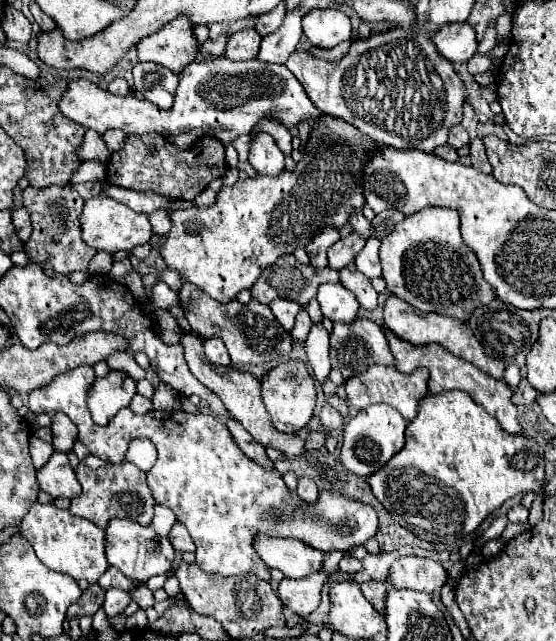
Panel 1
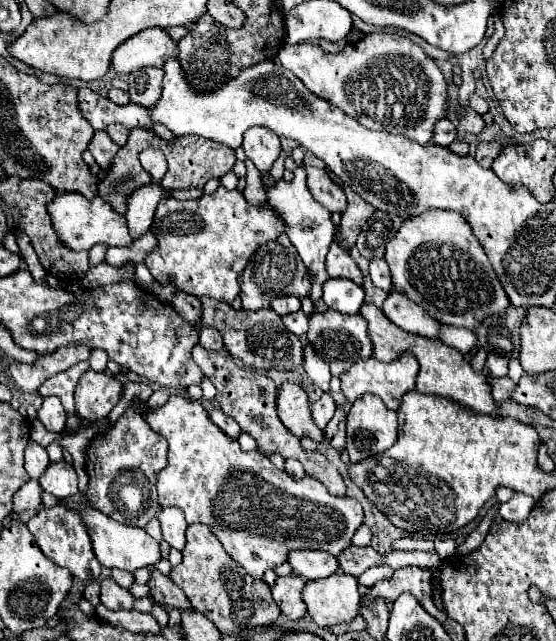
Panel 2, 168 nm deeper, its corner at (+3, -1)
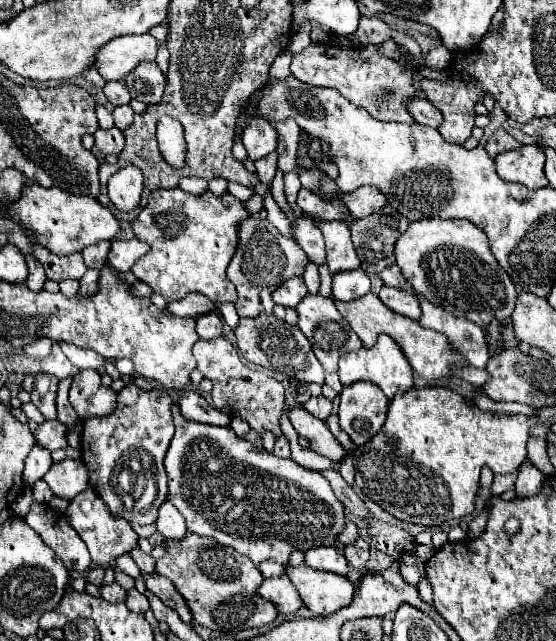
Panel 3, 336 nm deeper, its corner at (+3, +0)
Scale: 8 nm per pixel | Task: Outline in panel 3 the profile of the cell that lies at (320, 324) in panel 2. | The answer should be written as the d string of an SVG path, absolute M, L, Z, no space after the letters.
M306 295L298 307L298 327L300 331L306 335L306 339L312 345L312 351L316 353L318 361L322 363L326 373L336 373L338 371L338 359L340 359L340 351L356 351L362 347L362 341L358 339L358 335L350 329L350 325L340 317L334 301L330 297L322 297L318 295Z

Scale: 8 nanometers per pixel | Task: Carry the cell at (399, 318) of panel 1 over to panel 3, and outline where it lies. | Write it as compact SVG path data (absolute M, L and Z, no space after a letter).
M384 285L384 287L380 289L378 297L380 297L382 303L384 303L386 307L390 307L392 311L396 311L396 313L400 313L400 315L406 315L406 317L410 317L410 319L414 319L414 321L418 321L418 317L420 317L420 303L418 303L418 299L416 299L412 293Z

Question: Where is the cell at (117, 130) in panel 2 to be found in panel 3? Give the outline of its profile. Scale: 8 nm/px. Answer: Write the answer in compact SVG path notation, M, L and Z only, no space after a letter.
M120 105L120 107L116 107L114 109L114 125L120 129L120 131L124 131L130 123L132 123L132 117L134 117L134 111L132 111L132 107L130 105Z

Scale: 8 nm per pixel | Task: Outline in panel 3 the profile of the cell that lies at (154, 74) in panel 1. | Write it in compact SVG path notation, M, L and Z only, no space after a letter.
M146 61L128 73L128 77L124 79L124 85L128 87L128 91L134 99L138 99L146 105L154 105L154 103L162 101L166 77L158 69L156 61Z

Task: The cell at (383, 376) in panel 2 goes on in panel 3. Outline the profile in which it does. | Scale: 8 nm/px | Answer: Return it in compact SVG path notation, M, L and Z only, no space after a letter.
M378 335L376 345L370 347L370 349L362 347L358 351L344 353L340 357L338 375L340 375L340 383L344 387L352 385L356 381L372 381L372 383L376 383L386 393L388 399L392 399L398 391L408 391L408 389L414 387L414 375L412 375L410 363L406 361L406 357L400 351L400 347L388 335Z

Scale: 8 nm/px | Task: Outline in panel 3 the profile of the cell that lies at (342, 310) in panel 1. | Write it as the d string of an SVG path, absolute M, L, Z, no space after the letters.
M362 269L342 271L332 277L332 293L338 301L352 301L370 291L370 279Z

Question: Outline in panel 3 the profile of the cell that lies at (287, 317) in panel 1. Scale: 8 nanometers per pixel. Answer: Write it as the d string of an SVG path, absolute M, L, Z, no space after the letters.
M292 277L290 281L286 281L286 285L280 285L272 293L272 299L274 299L276 305L296 307L306 295L308 295L308 289L304 285L304 279L302 277Z

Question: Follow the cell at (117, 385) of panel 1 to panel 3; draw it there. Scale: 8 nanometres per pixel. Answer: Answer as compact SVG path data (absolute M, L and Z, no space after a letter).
M80 371L70 387L70 405L82 419L102 417L114 411L116 393L100 383L98 371Z

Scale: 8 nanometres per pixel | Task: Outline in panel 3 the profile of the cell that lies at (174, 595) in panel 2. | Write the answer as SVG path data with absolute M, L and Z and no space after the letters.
M134 547L134 549L130 551L130 557L136 561L136 565L140 567L140 571L144 571L144 573L154 573L154 559L152 559L148 553L144 553L140 547Z

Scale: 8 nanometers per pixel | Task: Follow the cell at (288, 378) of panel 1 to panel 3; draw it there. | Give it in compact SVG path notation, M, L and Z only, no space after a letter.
M300 405L292 407L288 411L288 417L290 417L294 429L298 431L298 435L302 435L304 439L310 441L312 451L316 451L318 455L322 455L322 457L326 457L326 459L330 459L334 463L340 463L346 457L346 451L334 439L334 435L330 433L330 429L326 427L324 421L316 419L314 415L310 415Z

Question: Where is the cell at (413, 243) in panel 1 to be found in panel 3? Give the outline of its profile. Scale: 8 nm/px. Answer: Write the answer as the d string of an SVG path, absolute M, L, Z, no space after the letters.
M432 217L410 223L396 241L396 263L416 293L422 293L432 305L440 305L454 317L474 321L482 329L492 319L508 319L514 311L518 299L514 283L490 253L488 237L466 219L446 221Z

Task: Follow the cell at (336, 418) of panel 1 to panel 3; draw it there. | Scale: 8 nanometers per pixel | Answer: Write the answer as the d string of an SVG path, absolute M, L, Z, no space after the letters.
M318 395L318 397L308 399L302 407L304 407L308 413L312 413L314 417L318 417L318 419L326 419L326 417L330 415L330 411L332 411L332 401L326 399L324 395Z

